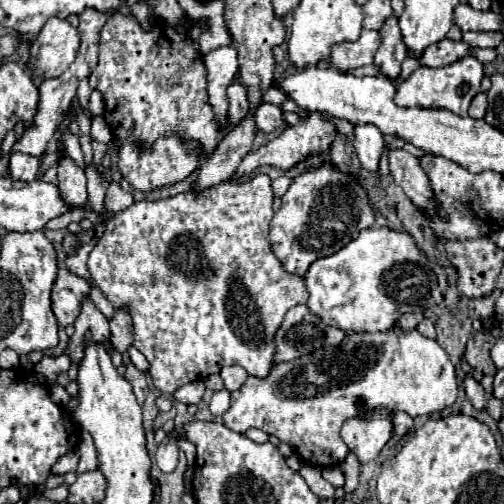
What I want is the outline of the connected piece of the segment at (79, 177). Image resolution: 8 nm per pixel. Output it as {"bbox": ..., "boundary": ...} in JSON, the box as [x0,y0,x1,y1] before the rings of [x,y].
{"bbox":[58,157,88,209],"boundary":[[[62,157],[58,163],[58,189],[62,201],[74,209],[84,209],[88,203],[84,169],[78,169],[70,157]]]}

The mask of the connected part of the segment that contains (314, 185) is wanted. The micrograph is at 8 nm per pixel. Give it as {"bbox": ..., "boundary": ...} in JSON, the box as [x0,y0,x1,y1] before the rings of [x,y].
{"bbox":[270,161,374,277],"boundary":[[[322,161],[320,165],[308,167],[296,175],[286,195],[282,197],[282,207],[274,213],[270,225],[272,251],[288,273],[304,277],[316,259],[340,251],[344,245],[356,239],[360,231],[372,225],[374,211],[368,191],[354,175]]]}

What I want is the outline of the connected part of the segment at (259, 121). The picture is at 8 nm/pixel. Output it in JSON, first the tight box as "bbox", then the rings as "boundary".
{"bbox":[254,103,284,133],"boundary":[[[262,103],[262,105],[256,109],[254,121],[256,121],[256,129],[260,129],[260,131],[264,131],[264,133],[270,133],[270,131],[278,129],[278,127],[284,123],[284,115],[282,115],[282,111],[280,111],[278,105]]]}

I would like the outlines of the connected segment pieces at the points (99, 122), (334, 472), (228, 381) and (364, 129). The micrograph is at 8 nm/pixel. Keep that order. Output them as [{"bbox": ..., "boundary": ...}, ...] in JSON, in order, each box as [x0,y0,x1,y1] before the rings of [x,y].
[{"bbox":[90,116,113,144],"boundary":[[[95,116],[91,121],[90,135],[92,140],[100,143],[109,144],[113,140],[113,133],[106,124],[103,116]]]},{"bbox":[322,465,345,488],"boundary":[[[338,465],[322,468],[322,476],[335,488],[343,487],[345,484],[345,476]]]},{"bbox":[220,365,248,391],"boundary":[[[232,365],[232,367],[224,367],[224,369],[220,371],[220,377],[224,379],[224,385],[226,385],[228,391],[236,391],[236,389],[240,389],[240,387],[246,383],[248,373],[246,373],[244,369]]]},{"bbox":[354,125,384,171],"boundary":[[[356,125],[354,127],[354,149],[358,153],[360,163],[368,171],[378,171],[378,161],[380,153],[384,149],[384,135],[376,125]]]}]

